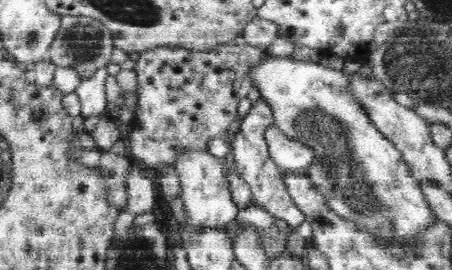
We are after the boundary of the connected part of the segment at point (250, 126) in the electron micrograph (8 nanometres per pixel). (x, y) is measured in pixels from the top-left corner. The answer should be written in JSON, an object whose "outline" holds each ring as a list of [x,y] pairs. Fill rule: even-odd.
{"outline":[[[258,99],[252,104],[249,113],[243,117],[240,130],[235,133],[235,140],[232,141],[232,153],[235,159],[234,167],[237,175],[252,190],[253,199],[257,205],[260,205],[266,213],[272,215],[273,219],[282,219],[293,230],[296,230],[302,221],[305,220],[305,217],[301,215],[301,210],[290,200],[288,192],[285,191],[284,183],[281,183],[280,174],[282,169],[270,158],[264,131],[268,125],[272,124],[272,111],[269,111],[269,107],[261,99]]]}

